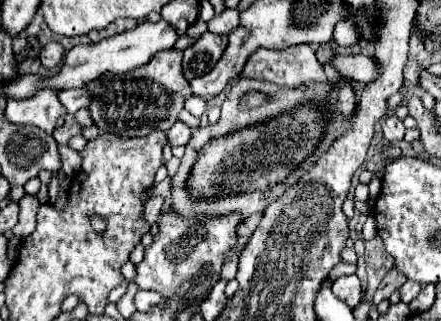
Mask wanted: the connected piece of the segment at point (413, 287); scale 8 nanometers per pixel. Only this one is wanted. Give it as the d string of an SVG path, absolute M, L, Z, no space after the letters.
M407 280L401 288L399 288L399 294L401 294L401 300L403 302L411 302L417 294L419 294L419 290L421 290L421 284L419 282L413 282L413 280Z

